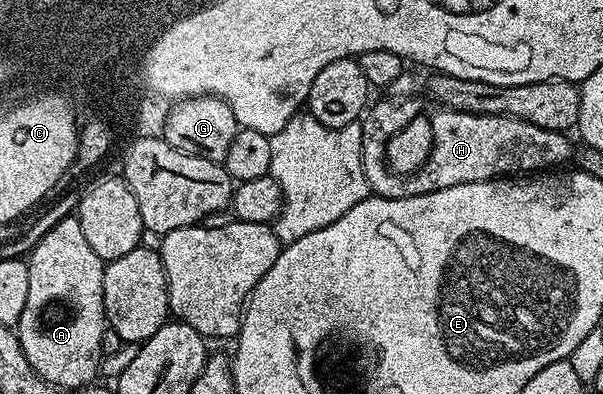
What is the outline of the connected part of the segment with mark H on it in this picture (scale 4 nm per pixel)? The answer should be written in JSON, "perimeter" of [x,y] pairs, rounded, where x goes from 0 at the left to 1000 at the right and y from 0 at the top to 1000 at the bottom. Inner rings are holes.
{"perimeter":[[[630,251],[597,302],[604,449],[610,449],[615,487],[629,505],[690,500],[703,490],[723,490],[750,470],[859,449],[867,439],[899,439],[944,416],[939,414],[945,404],[945,363],[939,355],[944,350],[930,332],[882,317],[874,302],[859,302],[854,292],[791,292],[781,282],[753,282],[748,272],[735,269],[726,277],[733,282],[711,294],[720,340],[711,404],[687,442],[653,442],[637,419],[633,322],[658,327],[672,320],[677,305],[673,279],[683,272],[683,261],[682,254]]]}

